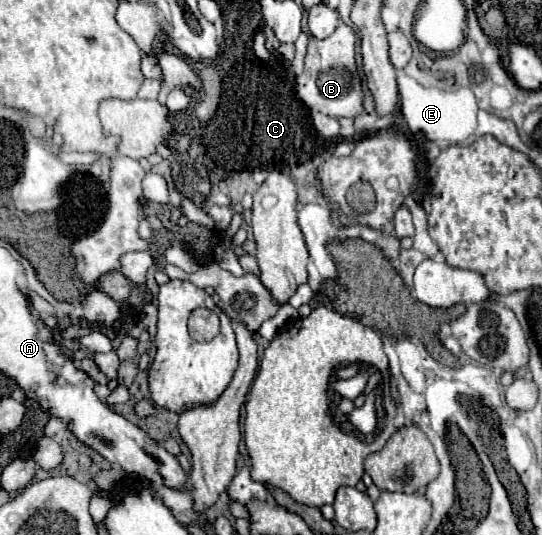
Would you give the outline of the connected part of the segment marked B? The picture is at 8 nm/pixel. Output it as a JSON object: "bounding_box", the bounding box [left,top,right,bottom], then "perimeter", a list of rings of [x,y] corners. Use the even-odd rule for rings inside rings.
{"bounding_box":[295,24,363,118],"perimeter":[[[339,24],[325,40],[317,40],[315,36],[309,40],[305,70],[295,79],[297,97],[309,110],[323,112],[333,118],[357,118],[363,114],[363,88],[361,78],[357,78],[355,38],[357,36],[351,26]]]}

